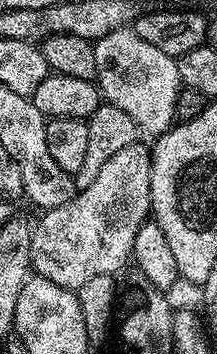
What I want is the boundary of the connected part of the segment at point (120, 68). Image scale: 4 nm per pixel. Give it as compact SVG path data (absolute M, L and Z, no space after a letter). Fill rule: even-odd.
M132 29L107 33L102 39L93 43L95 53L96 84L101 89L104 102L123 109L123 113L131 116L131 121L137 123L142 132L149 137L156 137L168 131L175 123L175 101L183 86L177 68L177 59L169 53L155 49L151 41L143 41L143 37L136 35Z

